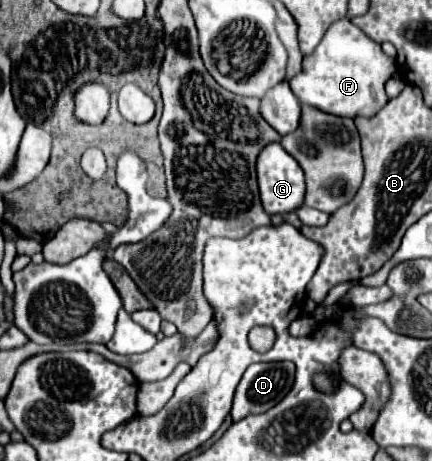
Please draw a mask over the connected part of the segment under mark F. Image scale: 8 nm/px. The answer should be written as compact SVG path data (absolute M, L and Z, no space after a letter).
M340 19L330 25L330 29L326 31L326 35L320 41L320 45L316 47L316 51L312 55L304 57L302 71L294 79L290 79L290 87L300 103L316 107L324 113L332 113L338 117L350 117L350 119L374 117L388 101L384 85L392 77L394 71L396 71L396 59L384 55L380 45L376 41L372 41L370 37L362 35L362 31L358 31L358 27L350 23L350 19Z

